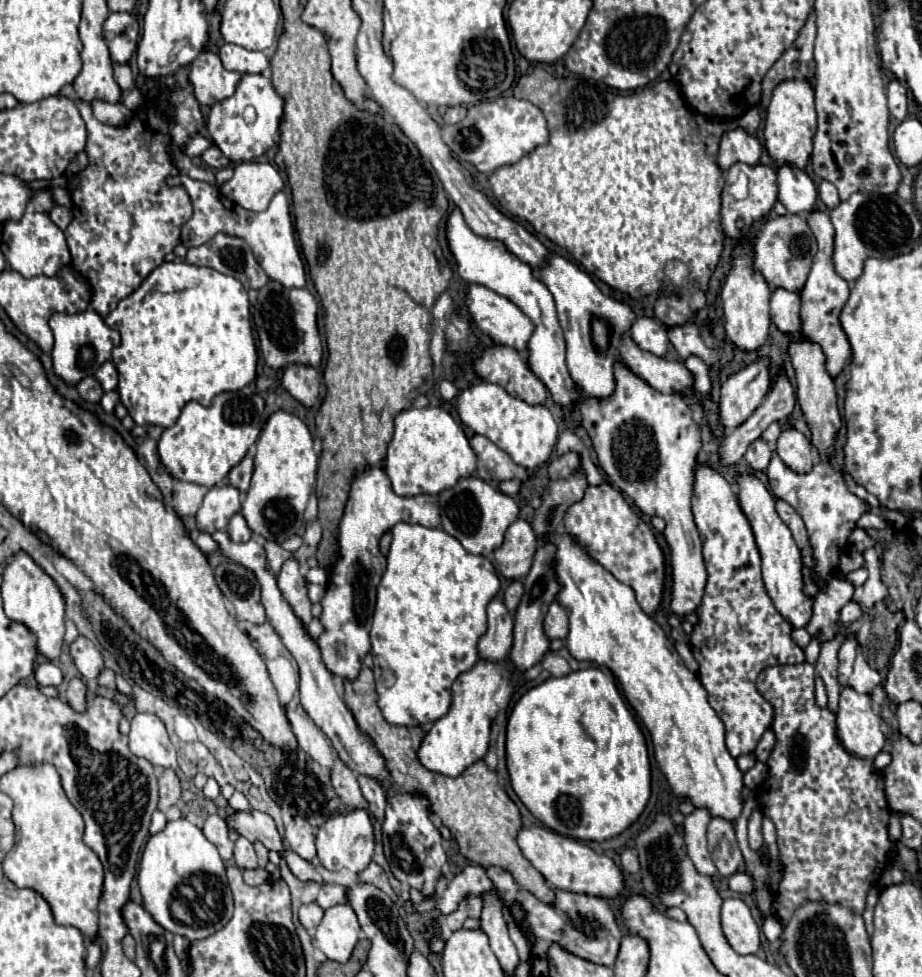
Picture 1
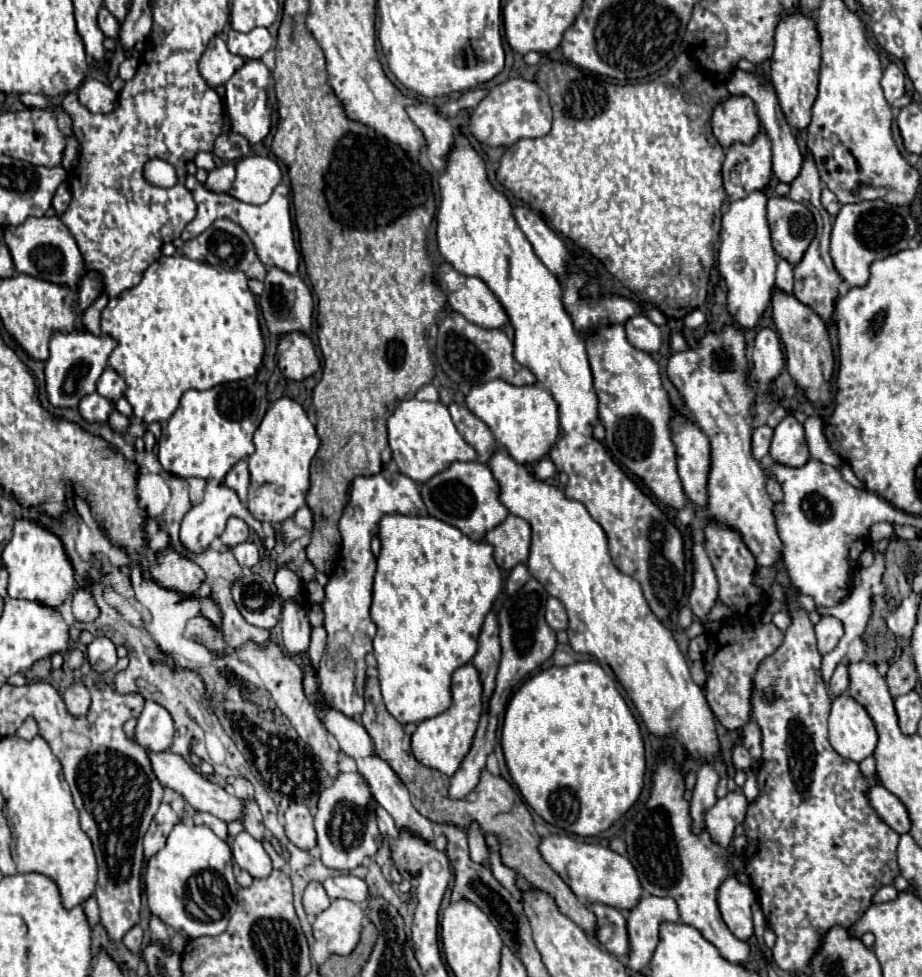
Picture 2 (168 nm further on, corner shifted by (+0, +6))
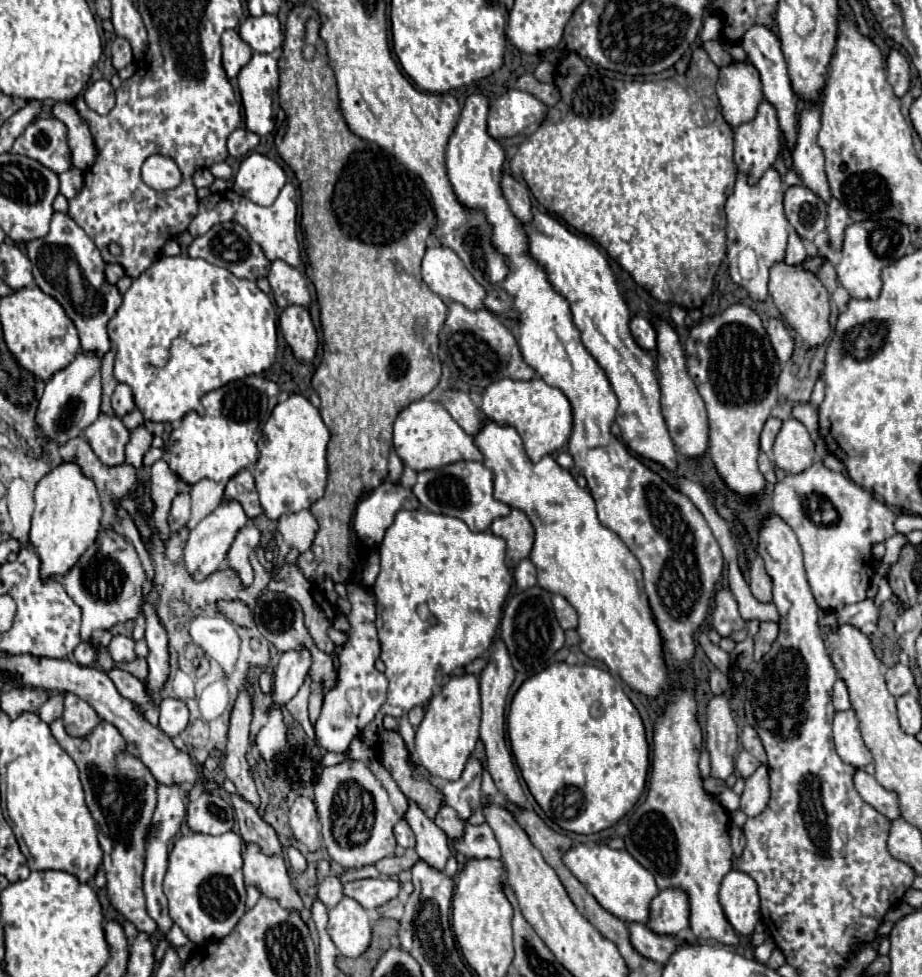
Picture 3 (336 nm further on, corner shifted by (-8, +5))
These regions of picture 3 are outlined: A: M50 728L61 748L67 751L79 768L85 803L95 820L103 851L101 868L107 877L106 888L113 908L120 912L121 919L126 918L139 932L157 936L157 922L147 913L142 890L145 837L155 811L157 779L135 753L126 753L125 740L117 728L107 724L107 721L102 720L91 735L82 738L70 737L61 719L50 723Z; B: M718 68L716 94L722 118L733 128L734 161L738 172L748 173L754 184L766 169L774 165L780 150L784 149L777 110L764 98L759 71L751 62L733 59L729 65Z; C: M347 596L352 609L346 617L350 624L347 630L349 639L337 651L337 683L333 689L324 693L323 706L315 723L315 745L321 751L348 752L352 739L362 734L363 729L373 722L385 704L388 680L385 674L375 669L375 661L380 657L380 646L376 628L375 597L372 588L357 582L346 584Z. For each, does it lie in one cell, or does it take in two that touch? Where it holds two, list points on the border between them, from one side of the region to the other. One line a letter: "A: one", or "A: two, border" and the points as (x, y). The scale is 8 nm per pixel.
A: one
B: two, border (763, 97), (758, 102), (754, 115), (749, 120), (741, 122), (733, 128)
C: one

